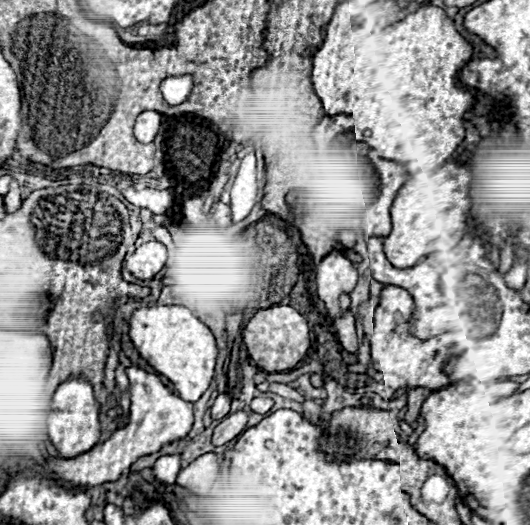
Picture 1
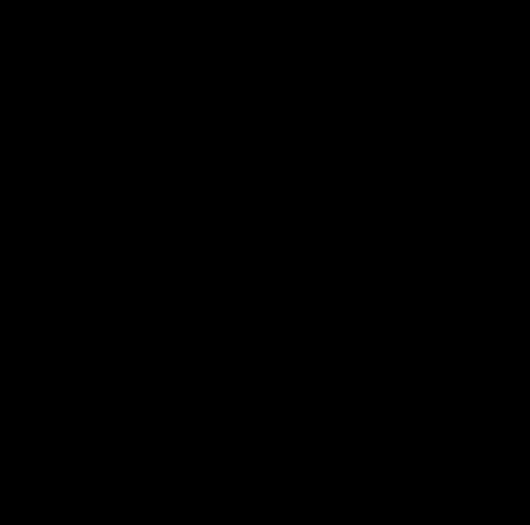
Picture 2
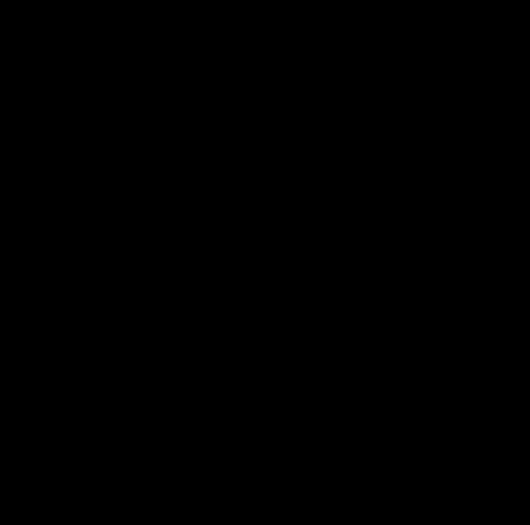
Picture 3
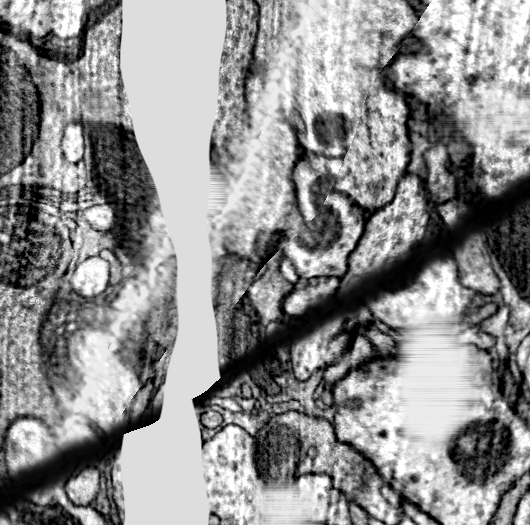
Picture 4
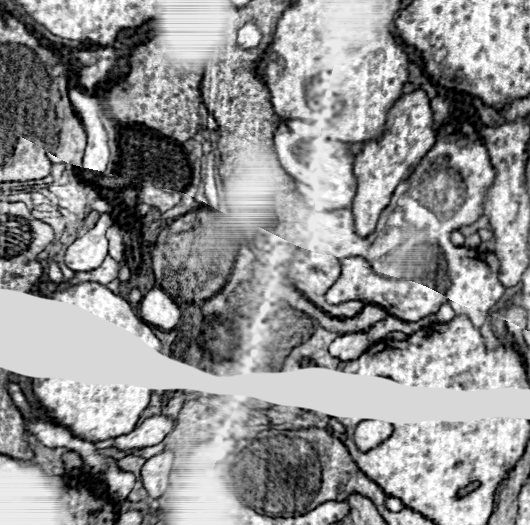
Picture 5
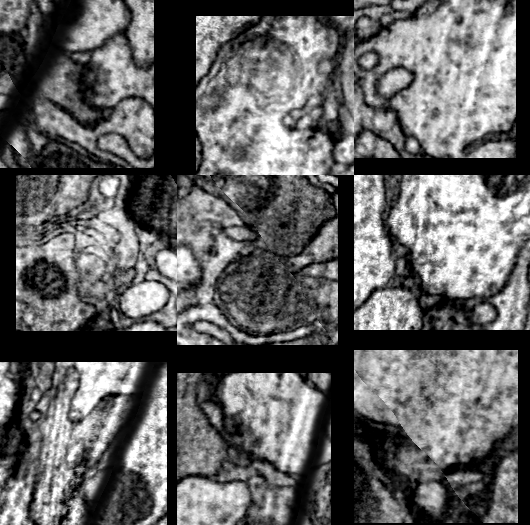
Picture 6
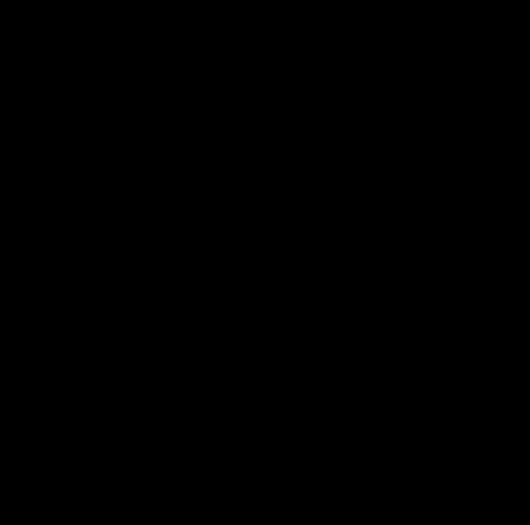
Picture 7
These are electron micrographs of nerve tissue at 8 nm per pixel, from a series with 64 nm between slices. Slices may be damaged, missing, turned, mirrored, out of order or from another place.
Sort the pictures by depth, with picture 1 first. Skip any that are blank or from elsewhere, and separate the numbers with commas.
1, 4, 5, 6

